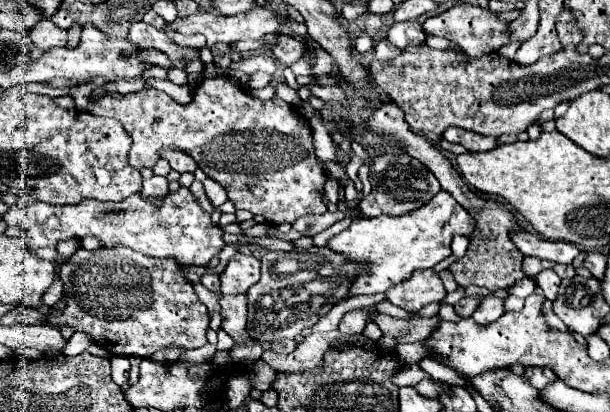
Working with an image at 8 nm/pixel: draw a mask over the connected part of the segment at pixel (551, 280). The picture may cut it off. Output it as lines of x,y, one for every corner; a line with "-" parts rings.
544,270
544,272
540,272
534,280
536,280
536,284
544,290
544,296
546,296
548,300
554,300
554,298
556,298
556,290
558,290
560,278
558,278
552,270

